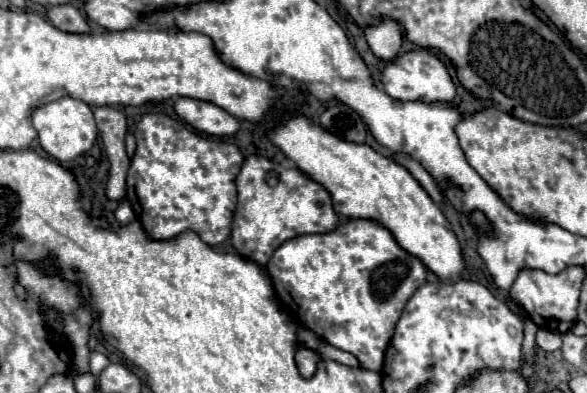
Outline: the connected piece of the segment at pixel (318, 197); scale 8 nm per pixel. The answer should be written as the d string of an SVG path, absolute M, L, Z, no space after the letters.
M247 156L237 184L237 210L233 214L231 244L241 258L265 266L271 254L287 240L301 234L323 234L337 226L329 192L295 166L283 166L263 156Z

